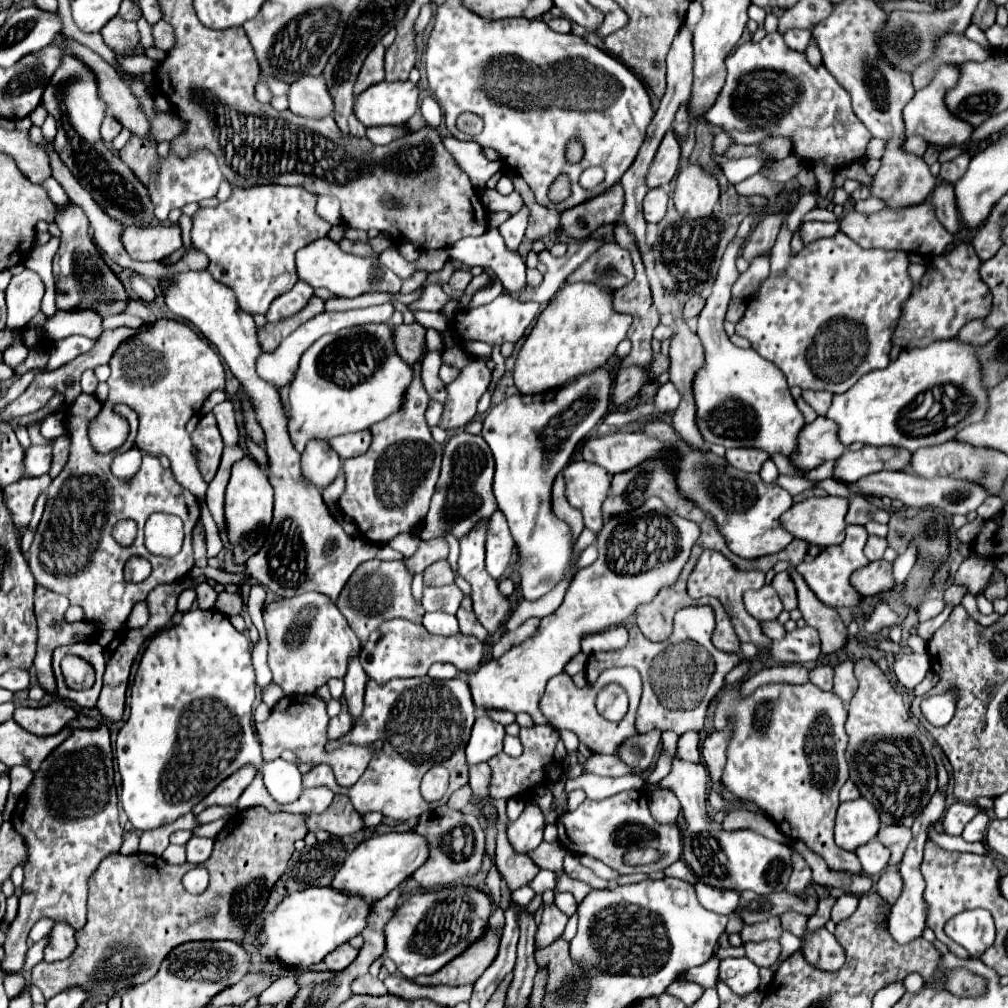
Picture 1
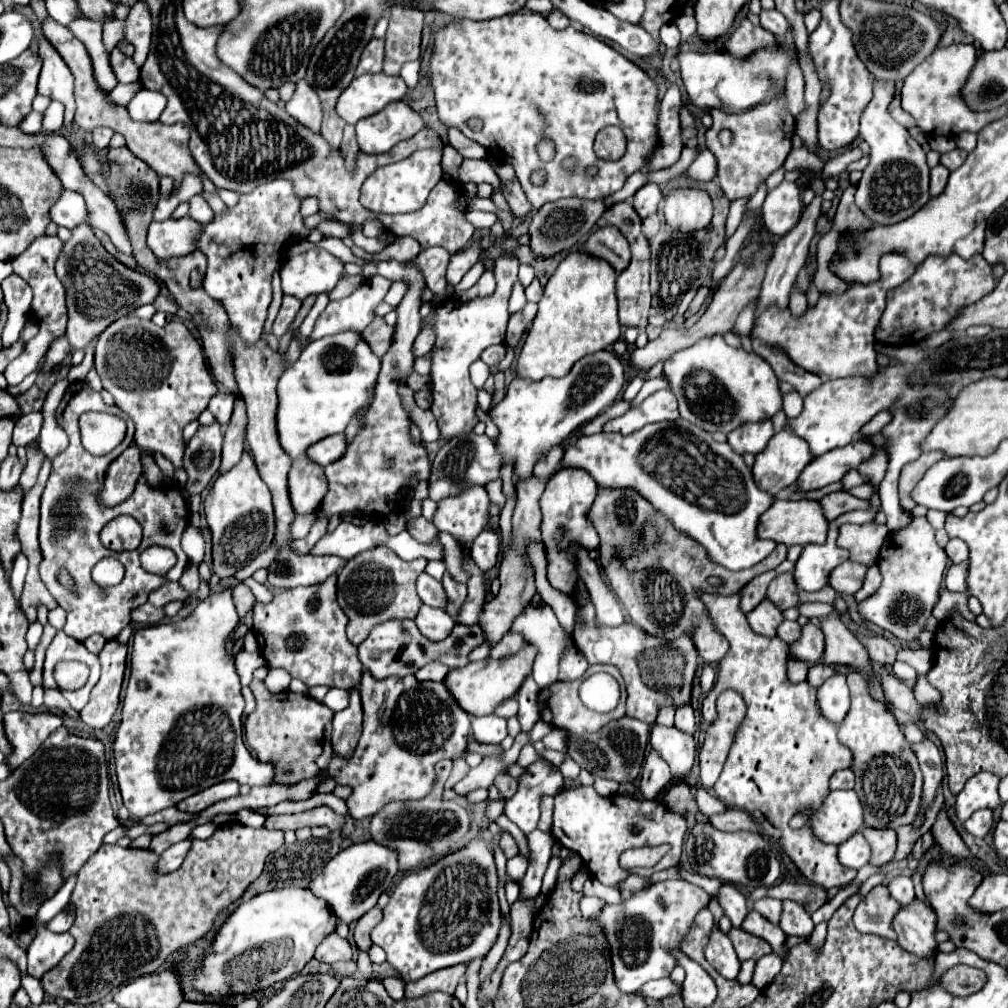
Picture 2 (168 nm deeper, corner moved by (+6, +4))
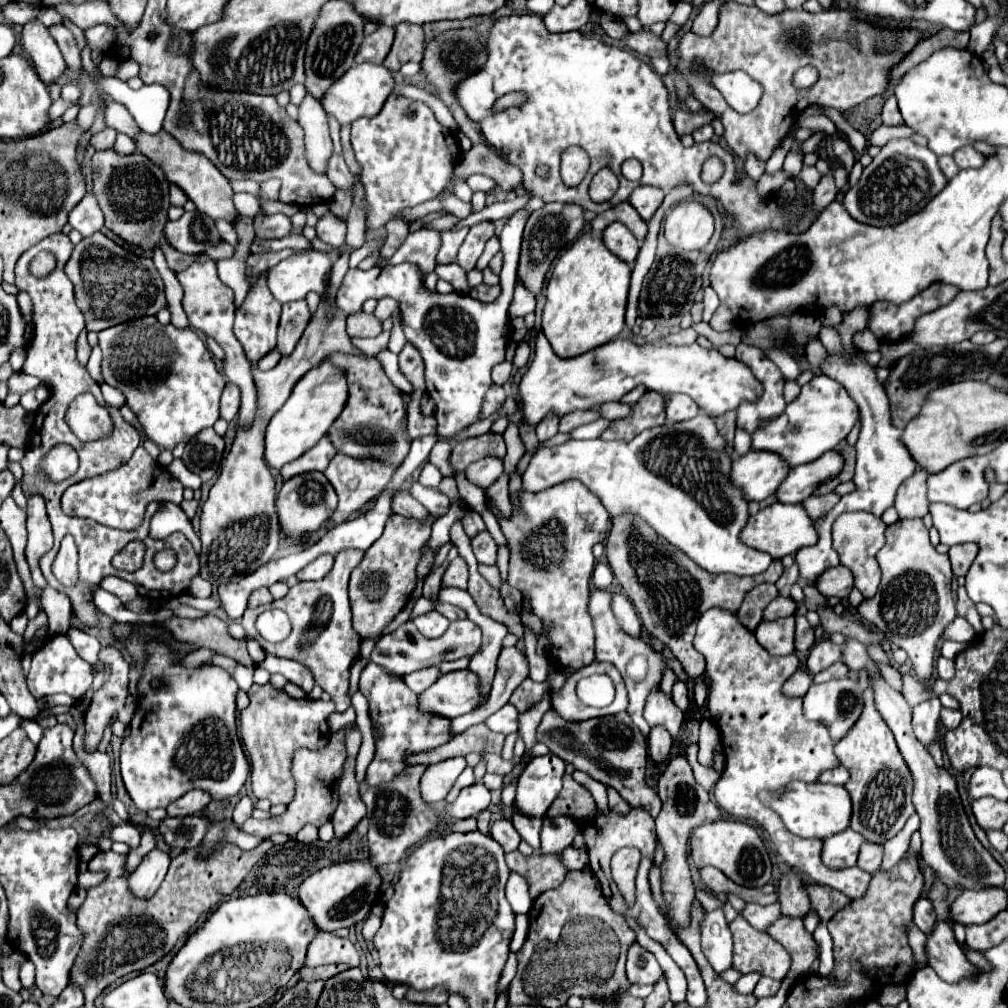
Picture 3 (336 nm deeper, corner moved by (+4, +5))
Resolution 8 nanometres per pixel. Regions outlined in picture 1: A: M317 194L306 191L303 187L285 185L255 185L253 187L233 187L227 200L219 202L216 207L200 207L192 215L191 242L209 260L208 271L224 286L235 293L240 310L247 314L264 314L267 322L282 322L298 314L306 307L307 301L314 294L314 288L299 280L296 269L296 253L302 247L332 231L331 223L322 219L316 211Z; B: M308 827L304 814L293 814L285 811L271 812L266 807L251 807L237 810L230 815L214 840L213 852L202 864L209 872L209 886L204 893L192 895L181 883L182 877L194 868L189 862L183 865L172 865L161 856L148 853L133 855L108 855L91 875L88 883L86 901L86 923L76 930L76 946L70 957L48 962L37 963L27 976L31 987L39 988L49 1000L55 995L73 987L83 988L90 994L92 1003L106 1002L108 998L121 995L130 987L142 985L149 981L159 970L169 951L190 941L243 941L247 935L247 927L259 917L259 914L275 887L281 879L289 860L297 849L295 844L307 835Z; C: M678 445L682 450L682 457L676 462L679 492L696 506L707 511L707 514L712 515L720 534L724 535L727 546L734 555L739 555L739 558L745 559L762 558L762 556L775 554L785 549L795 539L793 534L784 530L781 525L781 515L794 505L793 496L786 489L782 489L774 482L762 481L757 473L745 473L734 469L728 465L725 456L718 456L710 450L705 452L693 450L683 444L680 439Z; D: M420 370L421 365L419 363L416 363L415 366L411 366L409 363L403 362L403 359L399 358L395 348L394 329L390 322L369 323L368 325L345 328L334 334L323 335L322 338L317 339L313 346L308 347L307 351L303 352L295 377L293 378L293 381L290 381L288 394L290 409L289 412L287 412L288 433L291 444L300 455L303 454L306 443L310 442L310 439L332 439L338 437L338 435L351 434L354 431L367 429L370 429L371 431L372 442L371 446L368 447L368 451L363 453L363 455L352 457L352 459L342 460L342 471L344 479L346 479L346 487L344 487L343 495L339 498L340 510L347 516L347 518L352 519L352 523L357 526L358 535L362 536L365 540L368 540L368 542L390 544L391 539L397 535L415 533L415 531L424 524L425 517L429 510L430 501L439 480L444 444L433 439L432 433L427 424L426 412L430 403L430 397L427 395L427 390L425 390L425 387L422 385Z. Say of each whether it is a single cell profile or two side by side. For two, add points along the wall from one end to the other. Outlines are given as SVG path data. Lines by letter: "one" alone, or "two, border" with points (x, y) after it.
A: two, border (298, 279), (289, 290), (280, 294), (270, 303), (265, 314)
B: one
C: one
D: two, border (413, 366), (413, 377), (402, 405), (370, 428)

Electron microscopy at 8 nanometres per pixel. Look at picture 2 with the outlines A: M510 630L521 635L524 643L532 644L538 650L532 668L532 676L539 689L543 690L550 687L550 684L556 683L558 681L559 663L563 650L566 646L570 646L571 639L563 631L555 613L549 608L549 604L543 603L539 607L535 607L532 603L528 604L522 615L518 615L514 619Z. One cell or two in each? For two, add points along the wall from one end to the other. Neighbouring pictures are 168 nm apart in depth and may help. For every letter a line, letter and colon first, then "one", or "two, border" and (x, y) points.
A: one

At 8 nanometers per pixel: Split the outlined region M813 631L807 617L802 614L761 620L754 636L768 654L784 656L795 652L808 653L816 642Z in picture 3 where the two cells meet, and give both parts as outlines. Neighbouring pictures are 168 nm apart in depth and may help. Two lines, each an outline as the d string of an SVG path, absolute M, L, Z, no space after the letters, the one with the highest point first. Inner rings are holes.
M805 614L796 616L796 627L794 633L794 645L796 652L808 653L811 646L816 642L813 631L814 630L811 628Z
M796 615L761 620L754 631L757 642L768 654L772 656L784 656L795 653L794 633L796 627Z

